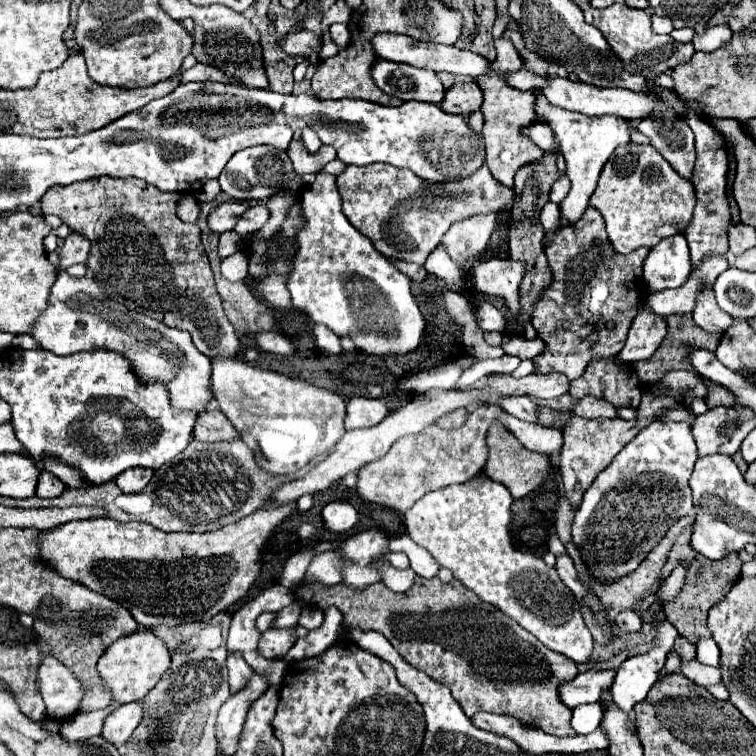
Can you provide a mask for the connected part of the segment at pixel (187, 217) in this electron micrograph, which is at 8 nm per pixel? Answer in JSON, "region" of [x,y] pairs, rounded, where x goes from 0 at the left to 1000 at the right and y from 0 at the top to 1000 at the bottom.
{"region":[[[257,258],[241,261],[241,269],[235,274],[235,284],[243,295],[257,295],[262,290],[262,279],[265,279],[265,274],[262,274],[262,266],[257,263]]]}

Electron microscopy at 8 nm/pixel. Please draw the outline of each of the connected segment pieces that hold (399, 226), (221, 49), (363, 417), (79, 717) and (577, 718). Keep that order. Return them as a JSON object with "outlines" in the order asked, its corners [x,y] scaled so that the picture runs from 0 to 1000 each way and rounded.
{"outlines":[[[[508,216],[484,221],[460,218],[458,226],[444,234],[444,242],[452,258],[455,284],[492,319],[497,332],[513,343],[545,345],[553,351],[561,351],[563,340],[598,295],[638,279],[661,279],[680,263],[680,253],[656,242],[643,218],[614,239],[593,242],[561,242],[550,237],[545,226]]],[[[275,7],[275,9],[259,9],[259,20],[254,20],[254,25],[257,25],[257,65],[254,65],[254,70],[259,73],[259,78],[265,83],[283,86],[283,89],[299,94],[302,99],[317,104],[325,115],[333,115],[333,118],[336,115],[349,118],[354,112],[354,104],[347,91],[347,65],[341,65],[341,60],[344,60],[341,41],[333,36],[333,30],[320,17],[312,17],[296,7]]],[[[466,525],[458,530],[458,552],[455,565],[463,567],[481,567],[495,565],[516,546],[513,536],[505,528],[487,528],[487,525]]],[[[148,930],[138,940],[122,940],[122,943],[101,943],[98,948],[87,951],[79,964],[79,975],[87,980],[103,980],[114,975],[132,972],[135,967],[135,954],[140,946],[146,946],[148,938],[153,938],[156,930]]],[[[775,930],[775,933],[765,933],[757,940],[757,964],[765,972],[778,972],[783,967],[791,964],[796,951],[796,938],[791,930]]]]}

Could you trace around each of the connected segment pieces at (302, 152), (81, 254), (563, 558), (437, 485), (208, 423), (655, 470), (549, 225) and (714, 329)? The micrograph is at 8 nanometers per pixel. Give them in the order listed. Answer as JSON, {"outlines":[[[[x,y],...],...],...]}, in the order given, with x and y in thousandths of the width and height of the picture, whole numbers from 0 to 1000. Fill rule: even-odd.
{"outlines":[[[[386,184],[378,202],[386,210],[389,224],[392,224],[394,231],[402,231],[402,229],[423,229],[431,216],[437,216],[437,213],[444,210],[442,194],[426,192],[418,202],[407,202],[407,197],[405,197],[405,192],[402,192],[399,184]]],[[[93,306],[93,311],[87,313],[85,324],[77,327],[77,332],[79,332],[79,353],[90,356],[98,348],[114,348],[119,335],[119,319],[111,311]]],[[[749,731],[735,734],[735,747],[733,747],[733,750],[735,750],[741,766],[746,769],[746,774],[749,774],[765,792],[770,792],[775,800],[780,800],[788,811],[794,811],[794,806],[796,806],[796,803],[794,803],[794,795],[770,776],[770,771],[767,771],[765,763],[762,763],[759,745],[757,745],[757,739],[754,739]]],[[[632,536],[619,549],[616,560],[606,567],[585,567],[574,560],[574,562],[558,567],[556,573],[529,578],[516,591],[516,597],[511,602],[505,602],[503,607],[497,607],[476,620],[474,642],[471,642],[476,657],[534,679],[540,671],[545,671],[545,665],[550,665],[550,660],[561,657],[569,649],[587,647],[601,639],[622,636],[624,631],[638,626],[638,620],[643,615],[643,607],[646,607],[643,575],[646,575],[648,560],[661,560],[696,594],[709,597],[709,599],[738,602],[746,589],[741,567],[680,554],[677,549],[664,544],[659,536]]],[[[283,541],[283,544],[262,546],[257,567],[254,567],[254,581],[286,586],[286,583],[315,581],[315,575],[312,575],[312,567],[296,552],[296,546]]],[[[862,557],[788,631],[757,692],[757,713],[786,769],[804,774],[839,758],[878,705],[899,684],[913,681],[910,634],[921,607],[921,586],[910,557]]],[[[724,269],[714,279],[714,295],[721,307],[734,306],[741,296],[741,279],[738,271]]],[[[934,380],[926,388],[926,398],[923,398],[915,419],[918,419],[918,427],[926,435],[931,435],[934,440],[958,440],[971,425],[960,411],[955,411],[950,406],[944,388],[942,388],[942,380]]]]}

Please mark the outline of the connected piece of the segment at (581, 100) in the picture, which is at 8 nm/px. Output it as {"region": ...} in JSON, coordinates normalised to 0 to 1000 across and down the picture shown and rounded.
{"region":[[[683,94],[677,99],[672,99],[672,110],[683,118],[690,118],[690,120],[706,120],[709,115],[720,120],[722,131],[738,142],[746,142],[746,144],[754,144],[754,147],[765,147],[765,149],[772,149],[772,152],[817,152],[817,155],[825,155],[825,157],[852,157],[852,155],[860,155],[862,147],[868,144],[868,136],[870,131],[862,126],[854,126],[854,123],[841,123],[841,120],[833,120],[833,118],[794,118],[788,112],[780,112],[780,110],[759,110],[754,104],[743,104],[738,99],[733,102],[725,102],[725,104],[717,104],[701,94]]]}

